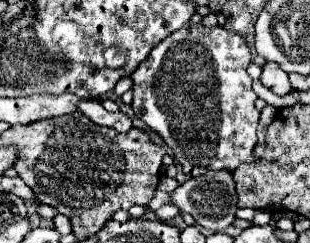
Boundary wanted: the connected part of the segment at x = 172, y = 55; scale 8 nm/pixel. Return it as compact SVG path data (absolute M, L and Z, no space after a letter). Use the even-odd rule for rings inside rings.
M187 24L183 26L183 30L177 30L175 34L171 34L171 38L165 38L163 42L159 42L159 46L155 46L155 50L151 50L151 54L147 56L145 62L139 64L139 68L131 74L133 78L133 102L131 102L131 108L133 112L147 124L149 130L153 130L155 134L159 134L165 144L173 150L173 156L175 156L175 162L181 166L181 170L189 176L201 176L209 170L229 170L233 172L241 162L255 162L255 146L257 146L257 122L259 122L259 110L255 108L255 100L257 100L257 94L253 92L251 88L251 76L247 74L247 64L251 62L251 54L249 54L249 48L247 48L247 42L237 34L237 32L231 32L227 28L221 28L221 26L215 26L215 28L207 28L203 24Z

